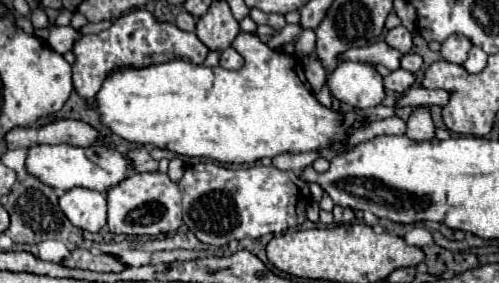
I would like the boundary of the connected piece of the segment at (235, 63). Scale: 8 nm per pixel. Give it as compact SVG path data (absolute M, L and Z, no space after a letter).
M227 48L227 50L221 52L219 66L221 68L227 68L227 70L239 70L243 66L243 58L241 58L241 54L237 54L237 50Z

